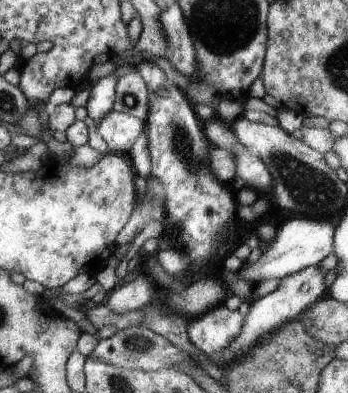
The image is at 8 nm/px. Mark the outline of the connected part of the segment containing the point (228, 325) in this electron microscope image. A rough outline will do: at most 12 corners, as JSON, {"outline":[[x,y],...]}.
{"outline":[[223,303],[189,318],[191,344],[211,354],[226,347],[244,317]]}

